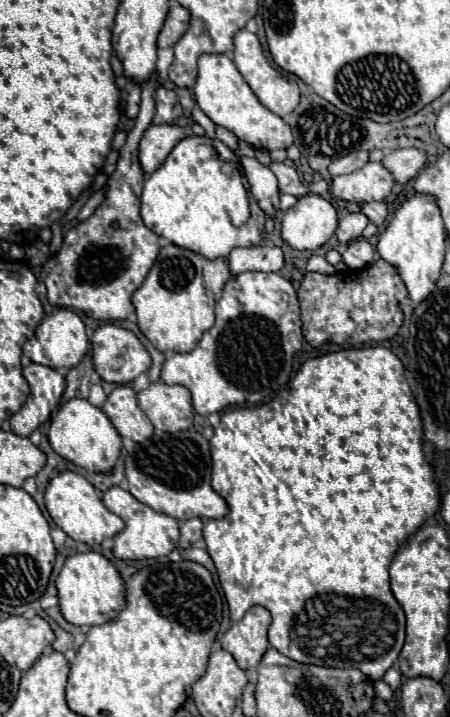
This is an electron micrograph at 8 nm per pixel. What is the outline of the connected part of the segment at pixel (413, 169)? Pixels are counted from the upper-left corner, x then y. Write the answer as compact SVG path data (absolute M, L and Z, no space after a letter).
M402 148L388 152L382 164L392 172L398 184L406 184L418 176L420 168L426 164L426 154L418 148Z

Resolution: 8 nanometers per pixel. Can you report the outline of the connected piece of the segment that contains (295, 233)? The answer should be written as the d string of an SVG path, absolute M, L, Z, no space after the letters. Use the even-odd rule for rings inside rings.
M318 194L302 196L282 218L282 238L296 250L316 250L324 246L336 228L336 206Z

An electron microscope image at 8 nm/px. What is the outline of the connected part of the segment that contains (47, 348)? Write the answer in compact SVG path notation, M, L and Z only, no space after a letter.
M60 308L58 312L46 316L42 320L42 324L36 328L36 336L32 340L28 340L24 344L24 354L42 366L50 366L50 368L74 368L84 354L88 352L88 334L86 334L86 326L82 322L82 318L66 308Z

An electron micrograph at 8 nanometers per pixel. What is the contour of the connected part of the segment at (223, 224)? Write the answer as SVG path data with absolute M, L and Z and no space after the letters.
M188 136L182 142L178 142L174 150L168 154L166 162L144 180L140 210L144 224L158 236L164 236L168 242L182 246L186 250L194 250L196 254L202 254L210 260L228 258L228 254L240 246L248 248L260 244L266 214L260 210L253 198L245 176L242 184L242 174L224 174L222 168L226 162L238 162L238 156L218 140L210 140L206 136Z

